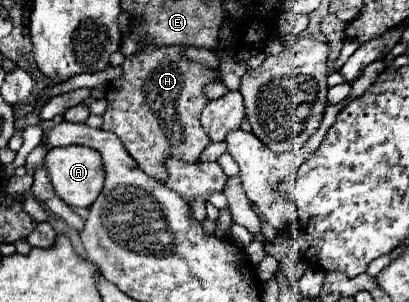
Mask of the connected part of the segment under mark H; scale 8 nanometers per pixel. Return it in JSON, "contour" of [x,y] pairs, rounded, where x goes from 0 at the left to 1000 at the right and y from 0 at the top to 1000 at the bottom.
{"contour":[[[447,149],[359,156],[345,175],[306,189],[296,209],[301,255],[286,268],[291,295],[276,328],[267,328],[252,381],[252,427],[276,434],[335,546],[394,606],[408,586],[399,553],[399,526],[408,513],[428,513],[452,533],[487,533],[487,513],[516,474],[487,407],[491,361],[506,341],[491,295],[540,248],[531,228],[462,202],[443,182],[443,169]]]}

